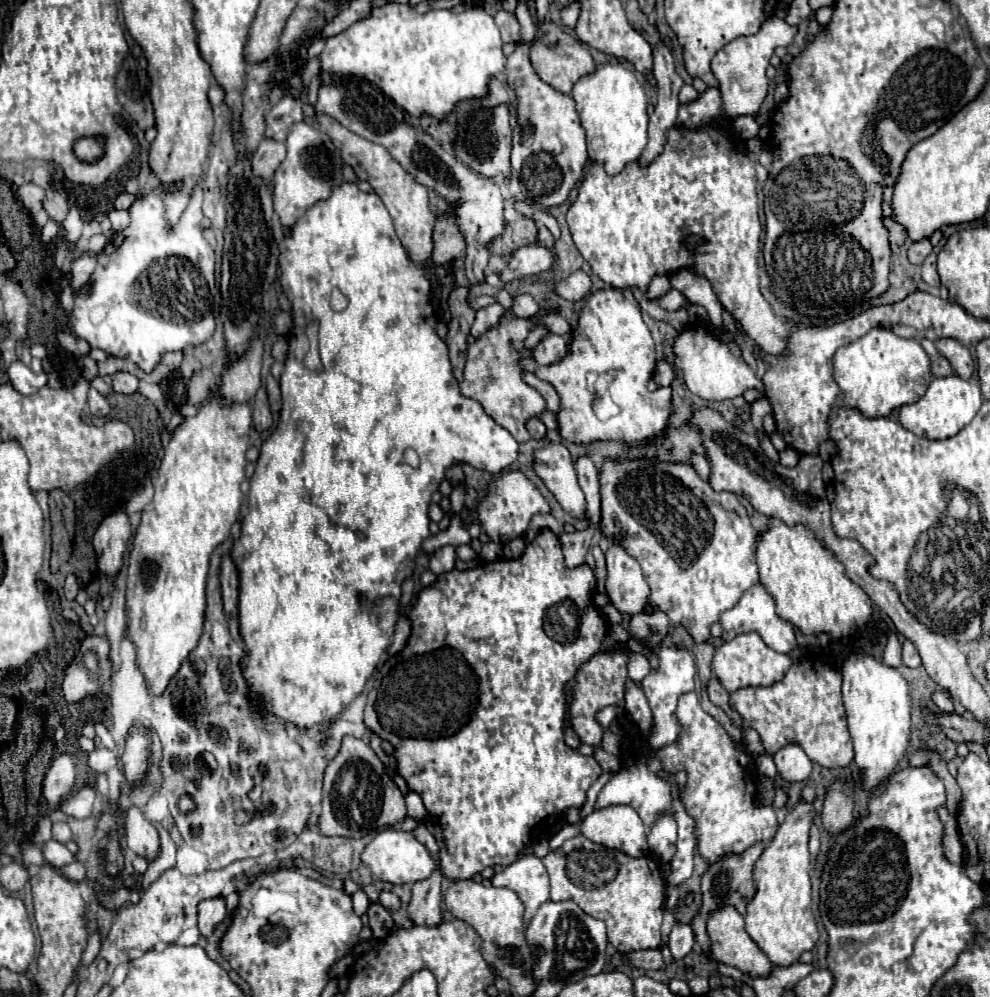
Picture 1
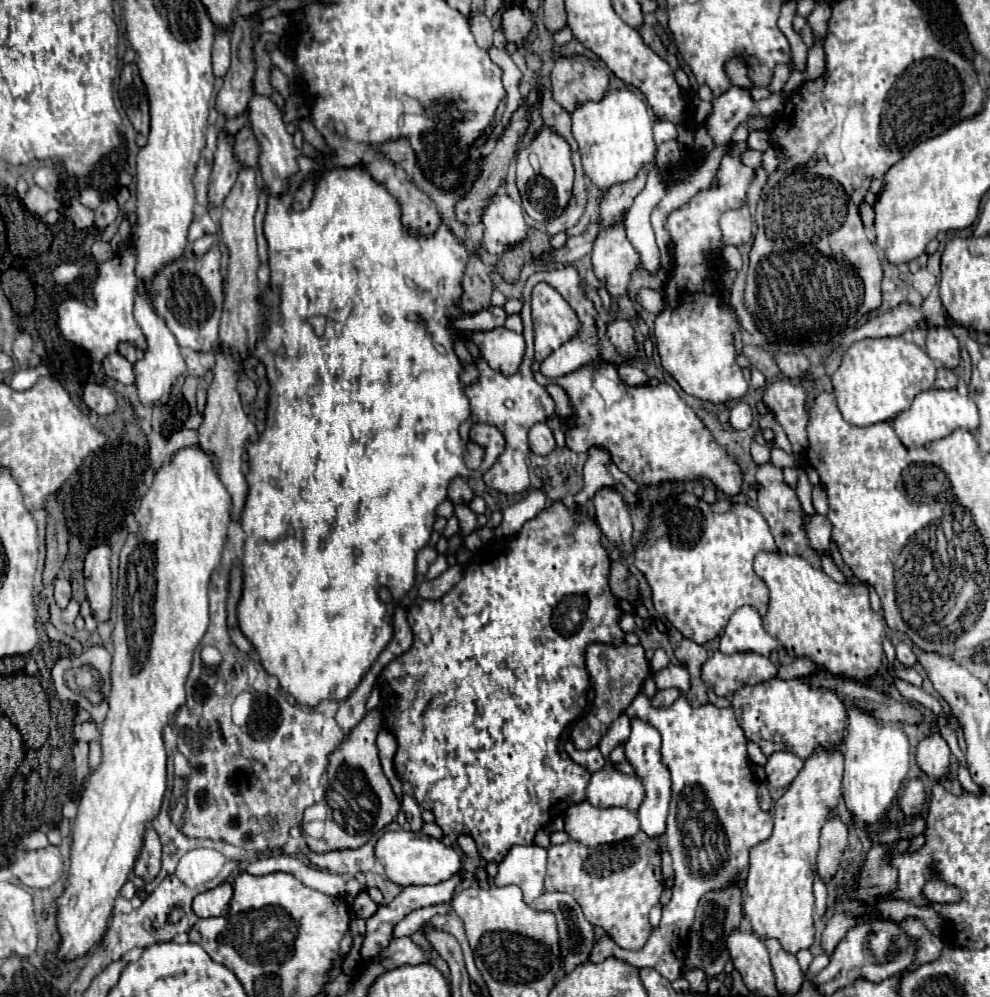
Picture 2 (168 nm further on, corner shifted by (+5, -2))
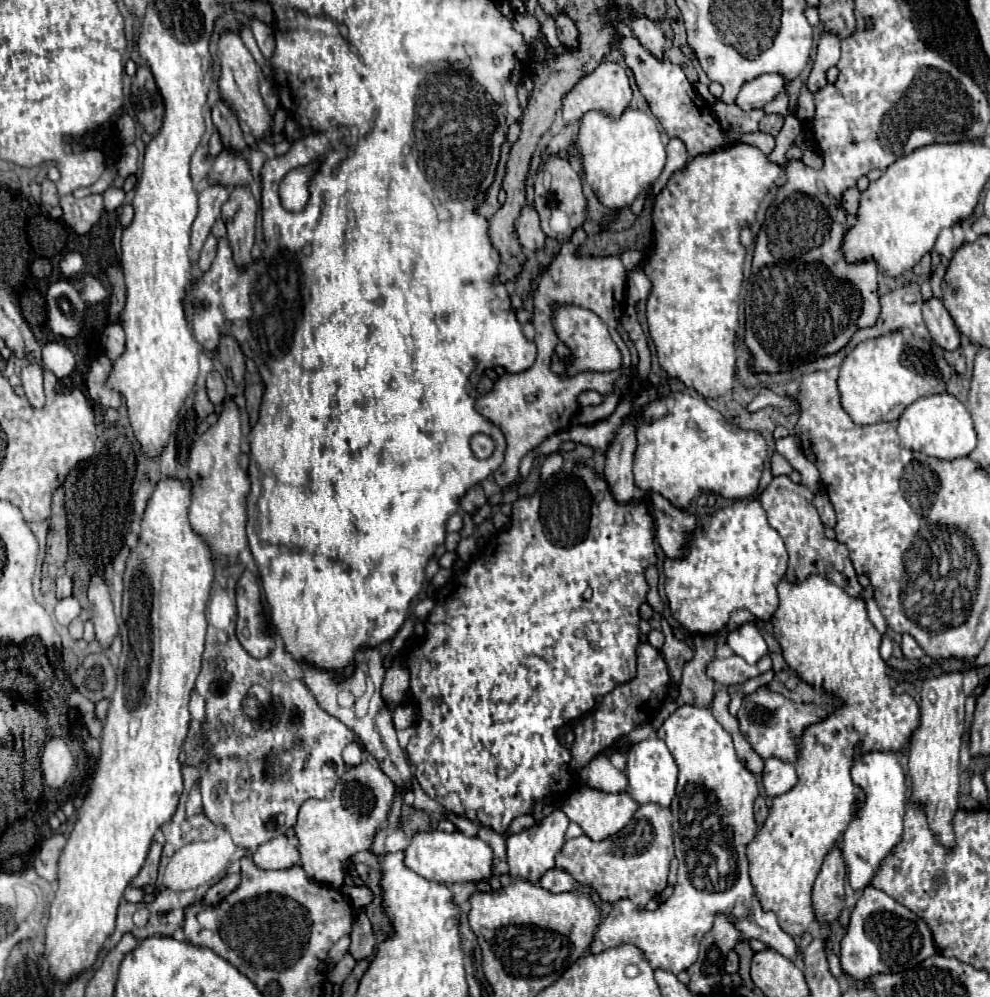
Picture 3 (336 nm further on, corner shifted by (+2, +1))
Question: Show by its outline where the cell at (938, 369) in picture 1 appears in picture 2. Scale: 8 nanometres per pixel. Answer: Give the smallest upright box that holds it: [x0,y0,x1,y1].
[935,368,957,388]

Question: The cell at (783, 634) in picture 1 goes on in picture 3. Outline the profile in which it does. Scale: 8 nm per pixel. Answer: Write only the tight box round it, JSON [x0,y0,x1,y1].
[726,623,769,663]

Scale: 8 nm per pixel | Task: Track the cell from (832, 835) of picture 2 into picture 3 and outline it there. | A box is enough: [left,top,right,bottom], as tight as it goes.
[812,845,846,923]

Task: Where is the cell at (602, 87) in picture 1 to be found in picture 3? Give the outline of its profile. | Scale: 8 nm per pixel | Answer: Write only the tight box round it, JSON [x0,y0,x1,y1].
[576,107,666,209]

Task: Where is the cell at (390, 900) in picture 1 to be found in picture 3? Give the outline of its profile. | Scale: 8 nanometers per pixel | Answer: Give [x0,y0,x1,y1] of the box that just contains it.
[342,885,374,909]

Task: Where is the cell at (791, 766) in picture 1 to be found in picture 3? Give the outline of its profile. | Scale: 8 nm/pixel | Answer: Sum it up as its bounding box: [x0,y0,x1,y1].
[762,757,798,797]

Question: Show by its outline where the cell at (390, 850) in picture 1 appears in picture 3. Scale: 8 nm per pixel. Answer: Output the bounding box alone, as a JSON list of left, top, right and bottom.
[404,831,492,883]

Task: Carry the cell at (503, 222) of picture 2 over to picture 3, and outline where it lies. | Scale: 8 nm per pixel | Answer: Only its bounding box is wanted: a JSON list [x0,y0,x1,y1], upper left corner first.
[518,207,544,253]

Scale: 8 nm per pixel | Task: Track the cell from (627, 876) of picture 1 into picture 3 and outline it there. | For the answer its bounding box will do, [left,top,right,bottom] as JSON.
[556,803,674,909]

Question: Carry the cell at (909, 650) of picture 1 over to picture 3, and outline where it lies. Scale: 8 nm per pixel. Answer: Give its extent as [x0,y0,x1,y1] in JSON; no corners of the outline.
[900,633,924,659]

